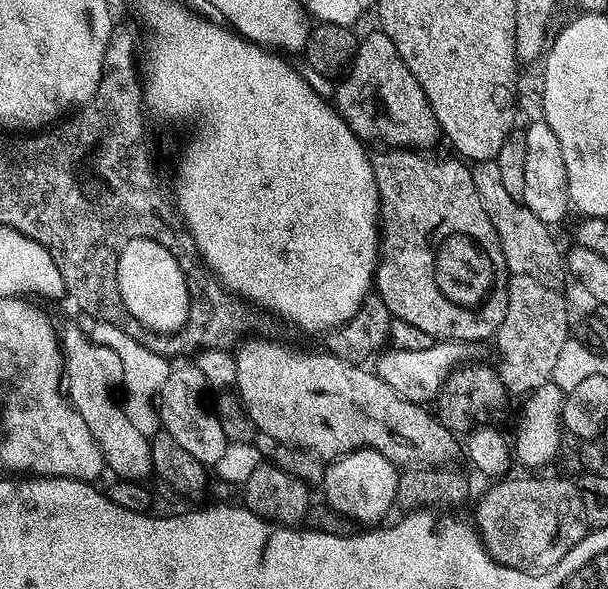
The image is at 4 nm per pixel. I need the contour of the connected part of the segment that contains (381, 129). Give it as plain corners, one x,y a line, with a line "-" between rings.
373,30
368,37
361,39
356,46
356,56
348,65
346,74
339,77
340,85
336,88
334,107
340,117
354,130
358,139
371,142
377,140
377,145
389,148
411,148
413,150
432,150
436,143
441,143
442,133
434,118
434,110
422,90
418,86
418,78
410,74
410,66
402,62
402,54
398,54
398,46
390,42
385,32

